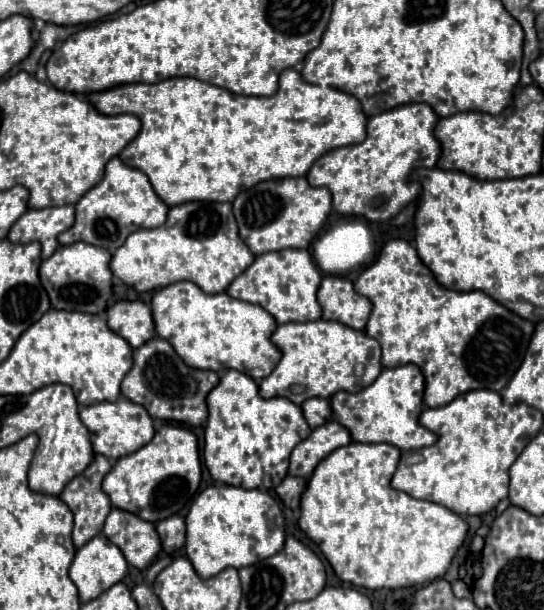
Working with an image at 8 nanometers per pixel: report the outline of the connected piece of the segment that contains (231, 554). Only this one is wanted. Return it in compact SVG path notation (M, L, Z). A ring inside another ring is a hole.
M213 484L202 490L186 516L186 556L200 578L212 578L224 568L252 566L274 556L284 546L284 514L264 490Z

